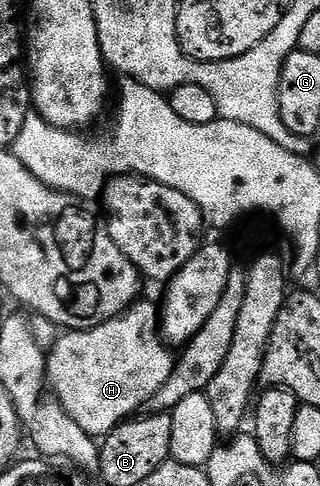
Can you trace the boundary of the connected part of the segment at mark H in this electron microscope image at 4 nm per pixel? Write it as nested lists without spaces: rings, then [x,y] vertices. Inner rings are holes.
[[[143,302],[132,303],[114,319],[89,331],[60,334],[63,336],[47,355],[50,394],[85,433],[96,437],[108,435],[118,423],[146,408],[175,369],[176,356],[171,356],[172,348],[161,334],[160,308]]]

